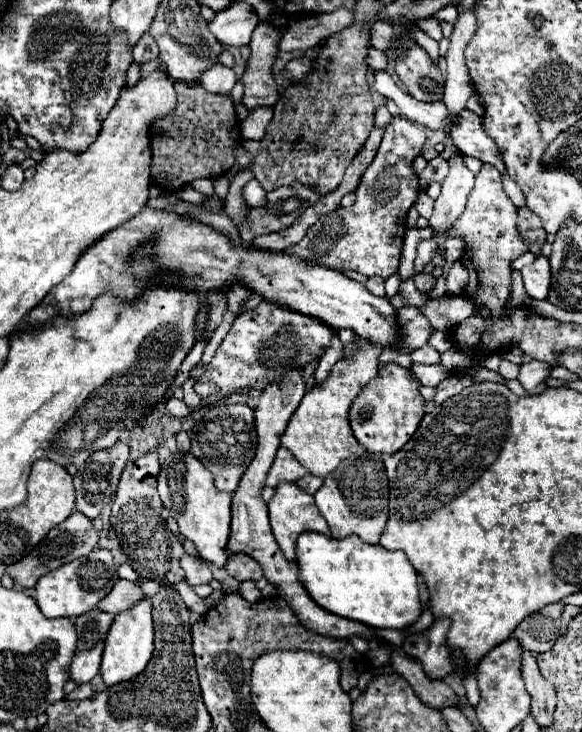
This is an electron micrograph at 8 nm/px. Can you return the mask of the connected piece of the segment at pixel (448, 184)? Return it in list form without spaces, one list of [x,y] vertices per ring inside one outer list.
[[[459,153],[449,159],[449,175],[441,185],[441,195],[435,199],[435,211],[429,219],[429,225],[435,227],[435,233],[447,229],[463,213],[469,189],[473,189],[473,173],[467,169]]]

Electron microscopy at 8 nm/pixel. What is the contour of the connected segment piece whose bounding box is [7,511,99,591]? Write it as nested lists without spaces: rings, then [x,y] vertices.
[[[73,511],[73,513],[65,519],[65,523],[53,527],[53,529],[47,533],[47,537],[41,541],[41,545],[37,545],[27,557],[23,557],[21,561],[9,565],[9,567],[7,567],[7,573],[13,577],[17,589],[31,591],[41,575],[45,575],[45,573],[53,571],[53,569],[57,569],[57,567],[61,567],[61,565],[65,565],[65,563],[69,563],[69,561],[73,561],[73,559],[77,559],[77,557],[83,557],[85,553],[93,551],[93,549],[97,547],[97,541],[99,541],[99,535],[97,535],[97,531],[93,529],[91,521],[89,521],[85,515]]]

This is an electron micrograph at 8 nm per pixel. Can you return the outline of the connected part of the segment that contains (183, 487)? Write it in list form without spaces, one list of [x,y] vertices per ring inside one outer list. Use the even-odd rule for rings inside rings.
[[[159,447],[157,453],[161,463],[161,473],[157,477],[159,495],[165,509],[169,509],[169,513],[177,519],[179,533],[195,543],[203,561],[225,567],[229,561],[227,543],[231,533],[231,495],[215,489],[213,475],[191,453],[171,453],[167,447]]]

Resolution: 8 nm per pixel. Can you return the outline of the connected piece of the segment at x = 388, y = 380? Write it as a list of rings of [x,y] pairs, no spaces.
[[[395,363],[379,367],[379,377],[373,379],[353,401],[349,419],[351,429],[357,441],[369,451],[377,455],[393,455],[397,453],[409,437],[417,431],[425,411],[423,411],[423,397],[417,389],[417,381],[407,377],[409,369],[403,369]]]

